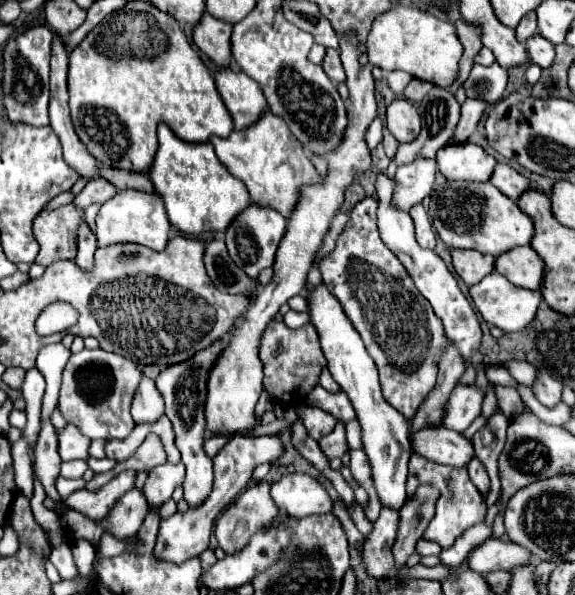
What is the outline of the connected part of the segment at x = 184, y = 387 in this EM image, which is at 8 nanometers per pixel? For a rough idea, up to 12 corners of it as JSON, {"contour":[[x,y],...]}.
{"contour":[[213,343],[159,373],[165,415],[187,467],[183,499],[199,507],[213,489],[203,451],[205,379],[225,347]]}

